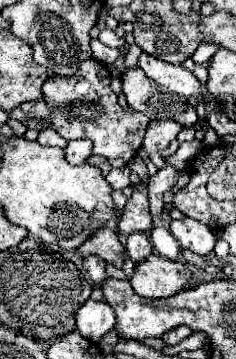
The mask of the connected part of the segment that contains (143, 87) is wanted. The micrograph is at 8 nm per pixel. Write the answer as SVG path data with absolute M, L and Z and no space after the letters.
M129 68L123 74L123 92L127 96L127 104L137 112L153 118L171 118L181 126L193 126L197 122L195 108L189 110L189 100L183 96L175 96L167 92L163 86L151 82L141 68Z

